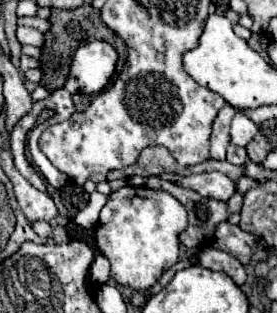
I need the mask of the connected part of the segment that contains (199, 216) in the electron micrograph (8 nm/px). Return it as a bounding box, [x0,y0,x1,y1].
[147,177,243,249]

